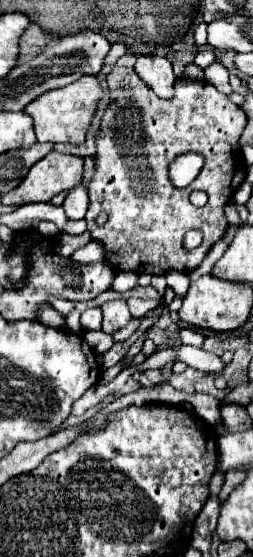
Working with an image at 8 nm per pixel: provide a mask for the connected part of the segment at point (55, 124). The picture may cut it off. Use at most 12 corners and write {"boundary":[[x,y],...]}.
{"boundary":[[96,76],[42,94],[24,112],[38,142],[82,144],[102,100]]}

